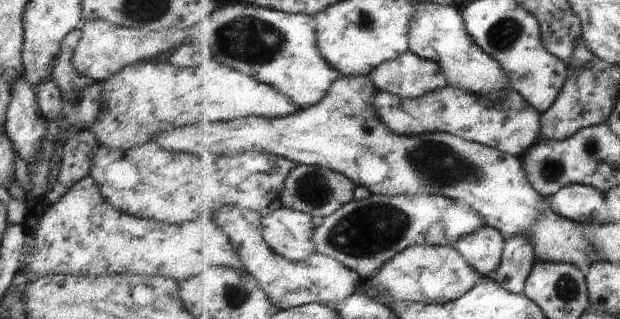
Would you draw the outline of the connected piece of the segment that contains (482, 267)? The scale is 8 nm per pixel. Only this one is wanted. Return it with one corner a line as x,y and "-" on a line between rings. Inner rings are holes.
487,225
465,235
454,246
477,271
481,271
483,277
492,277
503,263
506,245
504,233

